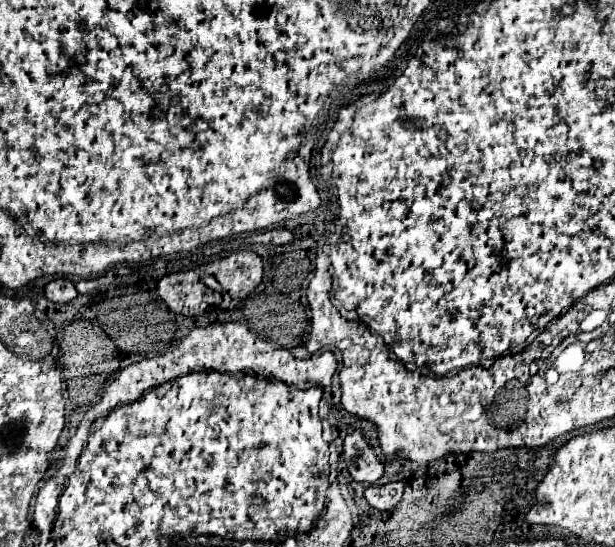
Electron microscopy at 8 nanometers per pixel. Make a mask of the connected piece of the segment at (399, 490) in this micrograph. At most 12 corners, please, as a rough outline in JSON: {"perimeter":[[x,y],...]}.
{"perimeter":[[401,481],[369,485],[367,503],[379,511],[397,507]]}

